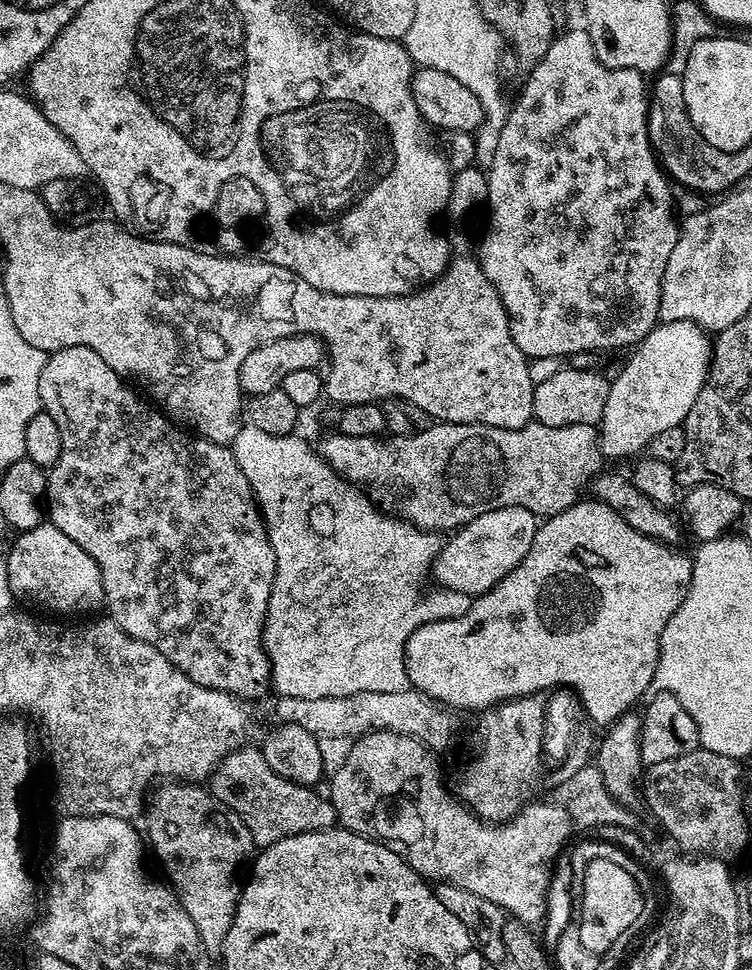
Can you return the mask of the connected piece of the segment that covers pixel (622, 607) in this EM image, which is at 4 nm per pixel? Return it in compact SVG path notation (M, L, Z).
M581 498L575 504L562 510L556 516L547 517L537 527L534 542L530 546L530 554L522 558L520 565L502 582L494 585L490 591L475 597L474 602L468 604L466 614L449 620L432 620L428 624L418 626L414 634L404 644L404 665L408 675L409 685L429 700L449 709L465 708L471 714L479 713L486 708L495 708L506 700L514 700L518 696L531 696L533 692L556 690L567 686L575 691L588 711L589 721L593 725L607 726L618 719L623 712L629 711L632 704L644 691L653 687L656 678L656 663L660 660L660 635L664 624L676 613L681 601L684 600L688 588L692 585L692 562L680 552L671 552L671 547L656 540L649 539L638 530L630 527L624 519L610 506L606 506L595 498Z

